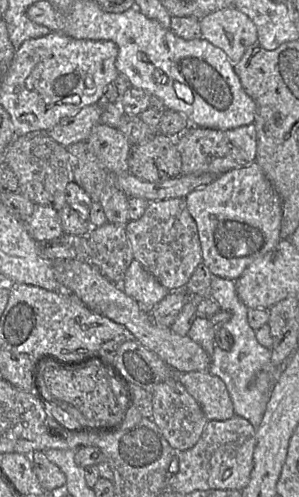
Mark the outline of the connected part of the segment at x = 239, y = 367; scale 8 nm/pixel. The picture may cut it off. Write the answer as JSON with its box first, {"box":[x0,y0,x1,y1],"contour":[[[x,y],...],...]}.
{"box":[208,275,281,429],"contour":[[[212,275],[208,296],[217,302],[221,311],[231,313],[230,320],[222,328],[226,329],[234,340],[229,351],[224,351],[217,344],[214,344],[208,371],[219,377],[226,385],[235,415],[246,419],[257,429],[262,422],[272,391],[281,375],[281,367],[271,363],[271,350],[258,343],[256,332],[248,323],[247,312],[249,308],[239,299],[235,281]]]}

